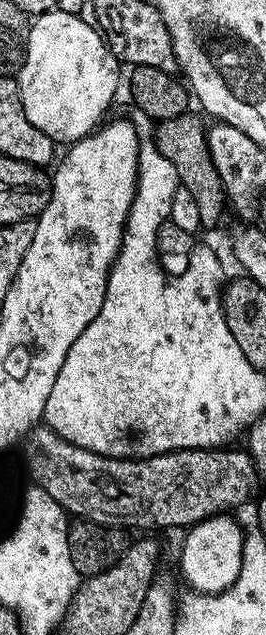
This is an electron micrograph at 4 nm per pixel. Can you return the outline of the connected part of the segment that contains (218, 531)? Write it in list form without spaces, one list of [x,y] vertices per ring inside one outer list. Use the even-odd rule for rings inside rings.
[[[226,513],[196,522],[186,531],[183,551],[179,554],[179,570],[192,591],[201,594],[220,594],[237,580],[243,563],[244,527],[239,527]]]

